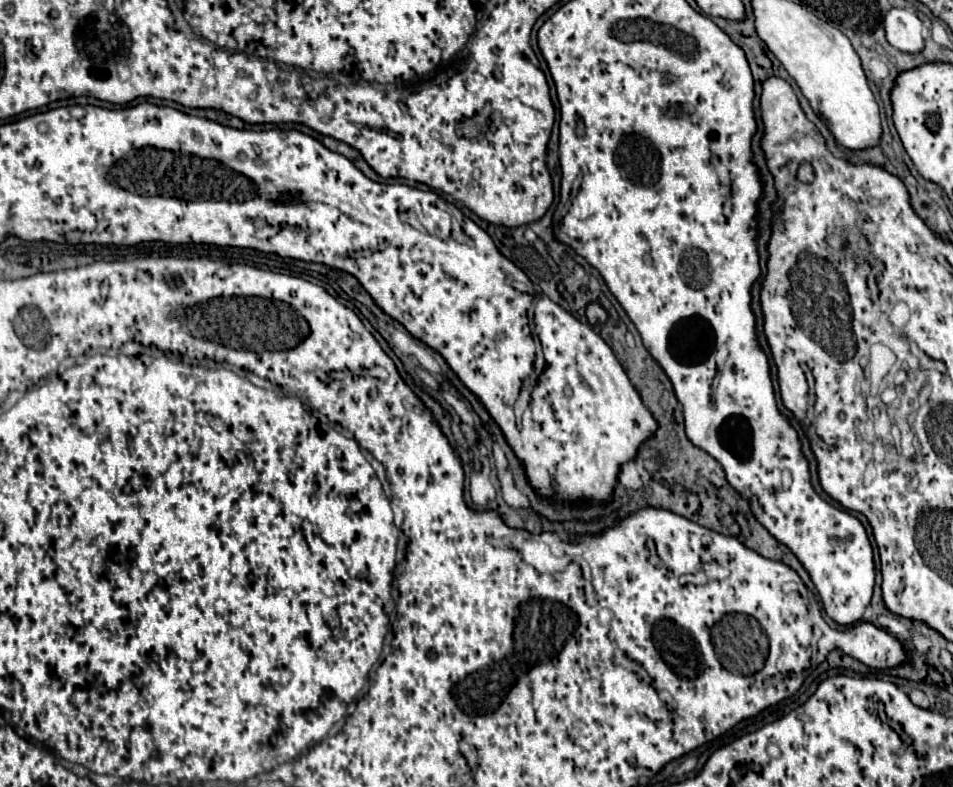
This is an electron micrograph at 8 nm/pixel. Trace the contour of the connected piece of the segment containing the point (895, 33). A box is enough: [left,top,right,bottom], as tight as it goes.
[885,10,925,54]

